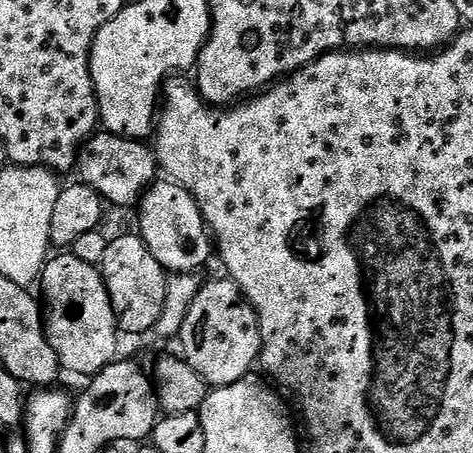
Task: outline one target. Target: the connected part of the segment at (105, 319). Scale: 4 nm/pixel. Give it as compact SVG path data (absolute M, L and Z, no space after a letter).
M59 252L48 257L47 265L43 267L42 286L43 331L47 333L49 344L53 344L53 352L57 352L60 367L71 374L87 374L86 376L100 374L108 364L116 361L118 354L115 353L119 350L119 338L121 339L121 331L100 267L85 264L85 260L77 260L73 253Z

